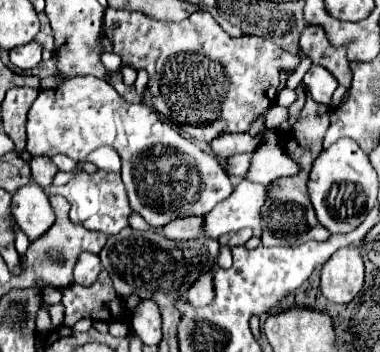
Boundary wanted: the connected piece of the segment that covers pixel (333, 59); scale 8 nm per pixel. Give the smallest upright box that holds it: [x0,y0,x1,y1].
[300,25,352,87]

